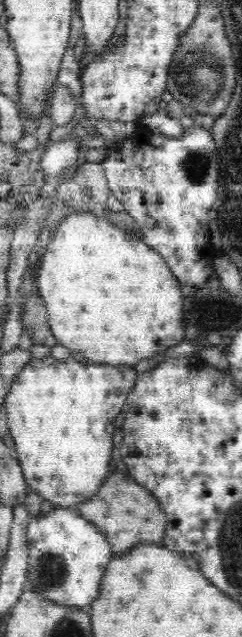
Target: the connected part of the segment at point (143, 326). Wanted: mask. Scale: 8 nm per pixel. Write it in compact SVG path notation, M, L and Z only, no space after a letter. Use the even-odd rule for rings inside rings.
M78 212L67 215L60 215L60 222L56 228L56 233L52 235L51 242L47 245L41 261L42 267L37 277L37 288L39 296L44 300L46 306L46 316L52 330L53 336L58 340L58 344L67 347L73 356L83 361L92 362L94 364L112 364L115 366L134 366L141 359L148 359L155 356L161 351L166 351L168 347L187 341L186 330L182 329L183 319L183 299L180 291L181 281L174 277L170 268L168 268L165 259L148 244L147 240L129 234L126 230L120 229L116 224L112 225L112 221L106 217L92 212Z

